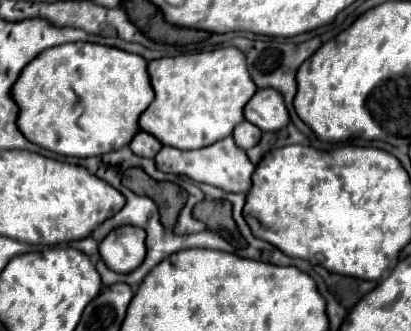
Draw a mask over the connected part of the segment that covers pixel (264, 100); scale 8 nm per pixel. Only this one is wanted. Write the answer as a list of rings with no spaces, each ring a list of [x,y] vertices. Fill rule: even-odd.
[[[274,88],[258,90],[250,104],[244,108],[244,118],[258,126],[262,132],[278,132],[290,122],[282,94]]]

